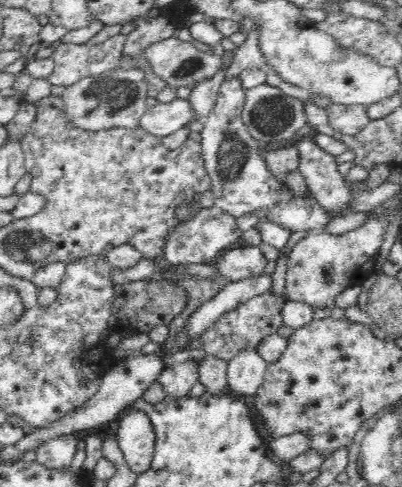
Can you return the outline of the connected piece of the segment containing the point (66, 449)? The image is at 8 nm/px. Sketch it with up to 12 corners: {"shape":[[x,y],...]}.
{"shape":[[55,437],[36,449],[35,464],[57,470],[70,467],[79,442]]}

